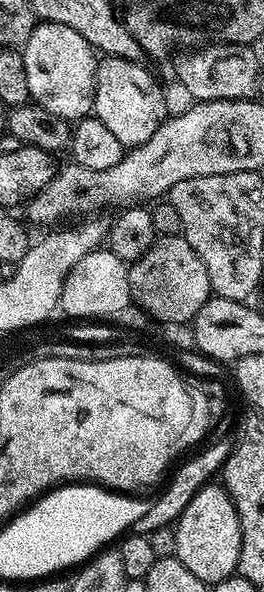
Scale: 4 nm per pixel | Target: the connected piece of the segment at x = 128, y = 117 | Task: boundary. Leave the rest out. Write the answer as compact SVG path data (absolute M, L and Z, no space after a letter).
M103 55L96 70L94 87L94 111L112 135L129 150L148 142L152 134L163 124L168 115L166 96L158 85L158 80L138 60L126 60L122 56Z

